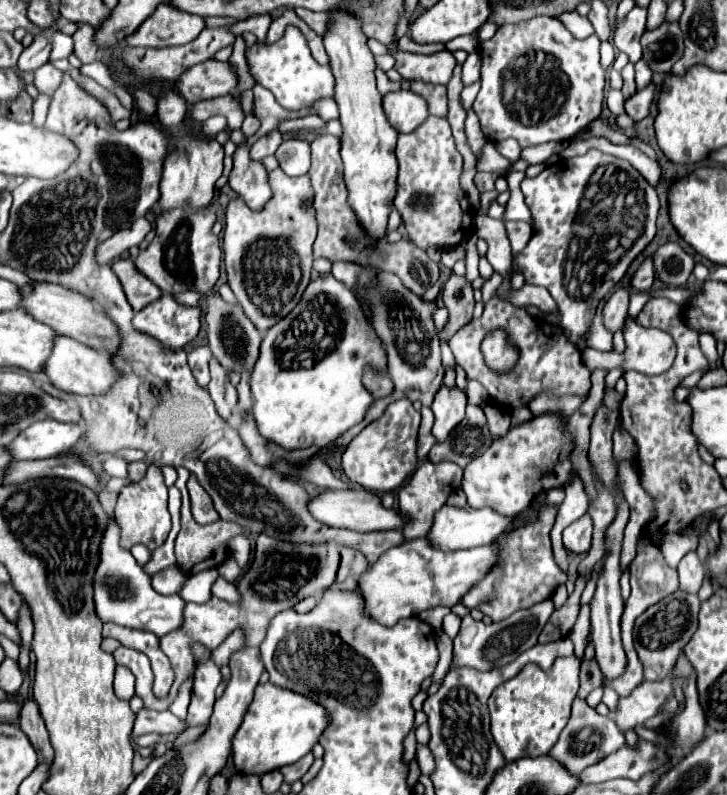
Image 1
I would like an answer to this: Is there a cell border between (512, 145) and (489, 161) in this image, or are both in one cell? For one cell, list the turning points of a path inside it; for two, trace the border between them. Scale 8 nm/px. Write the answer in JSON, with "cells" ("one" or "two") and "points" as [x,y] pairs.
{"cells":"two","points":[[495,143],[496,150],[502,156],[505,156],[505,159],[511,160],[513,163]]}

